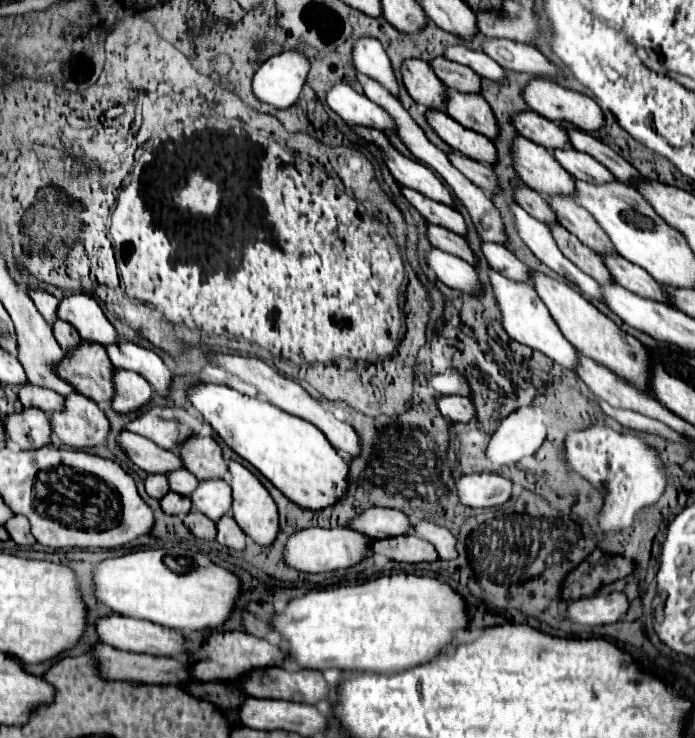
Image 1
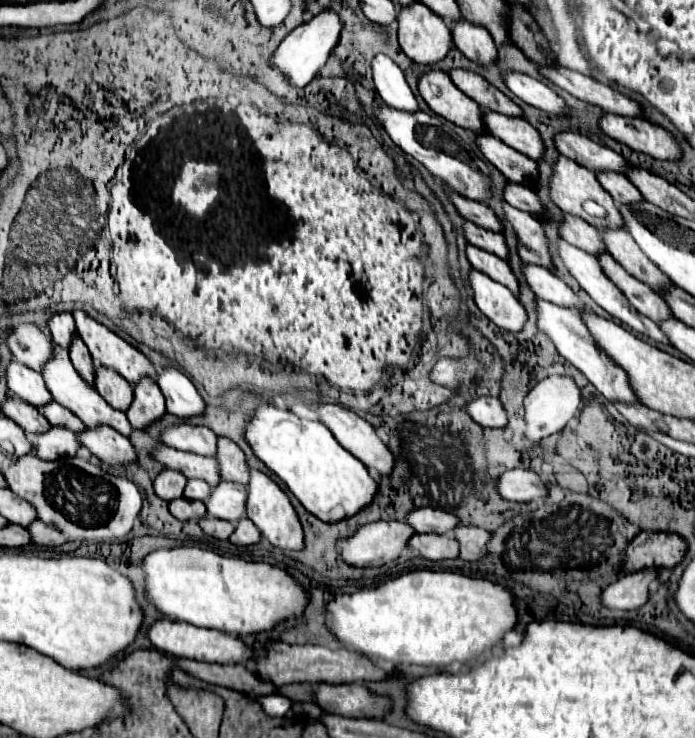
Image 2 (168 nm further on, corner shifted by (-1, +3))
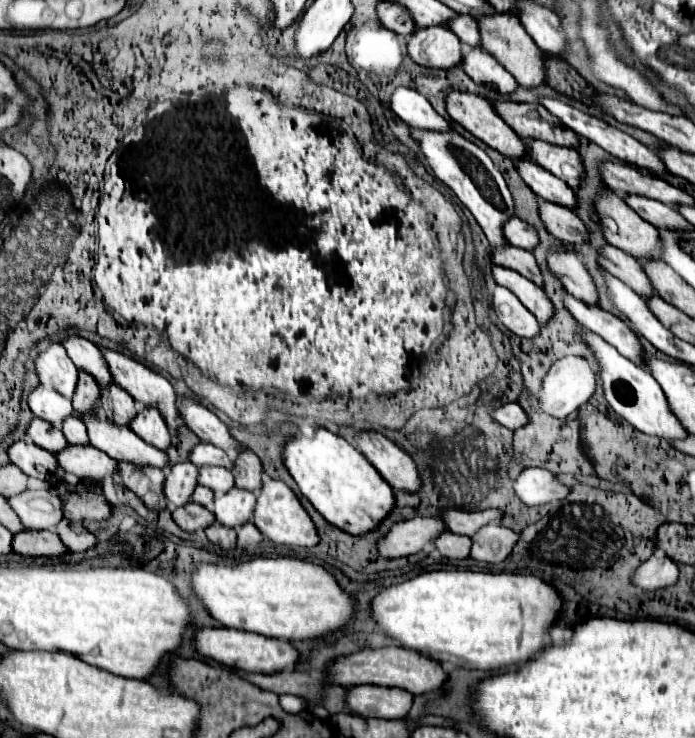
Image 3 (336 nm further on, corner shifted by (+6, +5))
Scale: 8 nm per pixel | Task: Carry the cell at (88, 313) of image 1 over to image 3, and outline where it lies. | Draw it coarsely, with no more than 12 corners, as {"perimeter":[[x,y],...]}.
{"perimeter":[[101,347],[113,381],[177,429],[175,389],[137,359]]}

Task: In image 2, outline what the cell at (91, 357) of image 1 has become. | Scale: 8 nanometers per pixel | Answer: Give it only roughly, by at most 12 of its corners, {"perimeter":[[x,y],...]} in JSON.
{"perimeter":[[96,367],[96,391],[110,407],[126,411],[132,385],[116,371]]}

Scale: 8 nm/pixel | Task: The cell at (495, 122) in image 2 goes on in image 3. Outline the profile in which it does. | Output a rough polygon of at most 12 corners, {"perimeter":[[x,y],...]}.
{"perimeter":[[527,139],[527,157],[577,187],[575,149]]}

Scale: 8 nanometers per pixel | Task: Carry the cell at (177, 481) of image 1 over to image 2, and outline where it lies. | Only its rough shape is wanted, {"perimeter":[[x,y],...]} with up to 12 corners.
{"perimeter":[[190,479],[184,497],[206,501],[210,485],[200,479]]}

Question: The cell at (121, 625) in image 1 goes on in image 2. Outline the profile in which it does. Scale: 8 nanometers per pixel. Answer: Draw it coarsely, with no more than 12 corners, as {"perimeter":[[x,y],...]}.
{"perimeter":[[156,621],[158,651],[208,663],[246,663],[240,637],[182,621]]}

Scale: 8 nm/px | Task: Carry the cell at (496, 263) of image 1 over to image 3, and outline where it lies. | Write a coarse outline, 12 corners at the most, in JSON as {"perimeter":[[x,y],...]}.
{"perimeter":[[565,293],[567,311],[639,363],[643,347],[619,317]]}

